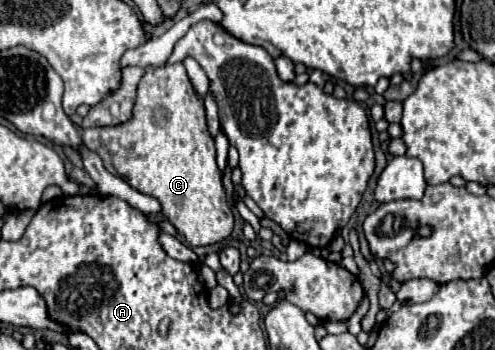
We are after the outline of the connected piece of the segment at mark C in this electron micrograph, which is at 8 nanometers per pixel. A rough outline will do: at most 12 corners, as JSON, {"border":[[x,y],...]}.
{"border":[[147,68],[133,118],[81,138],[191,246],[233,232],[203,98]]}

